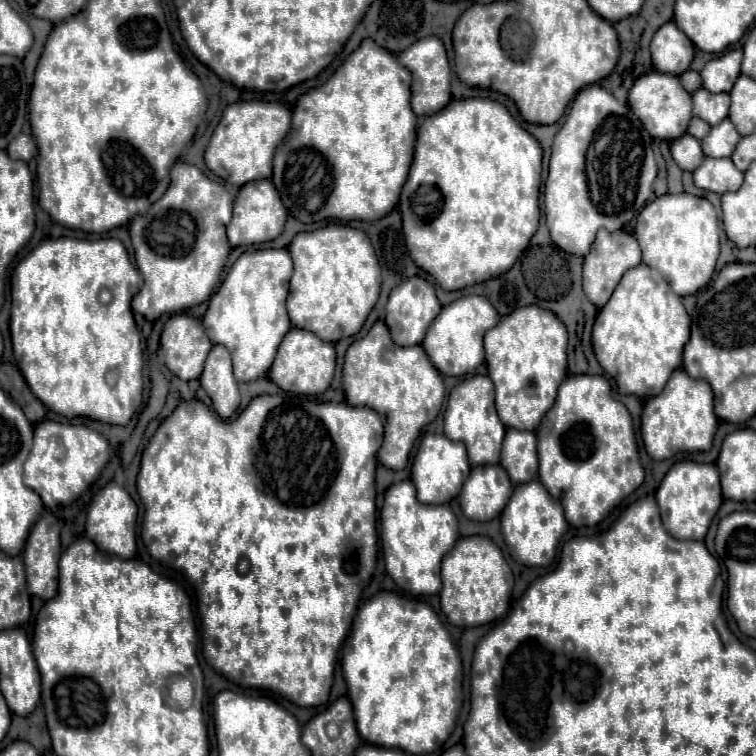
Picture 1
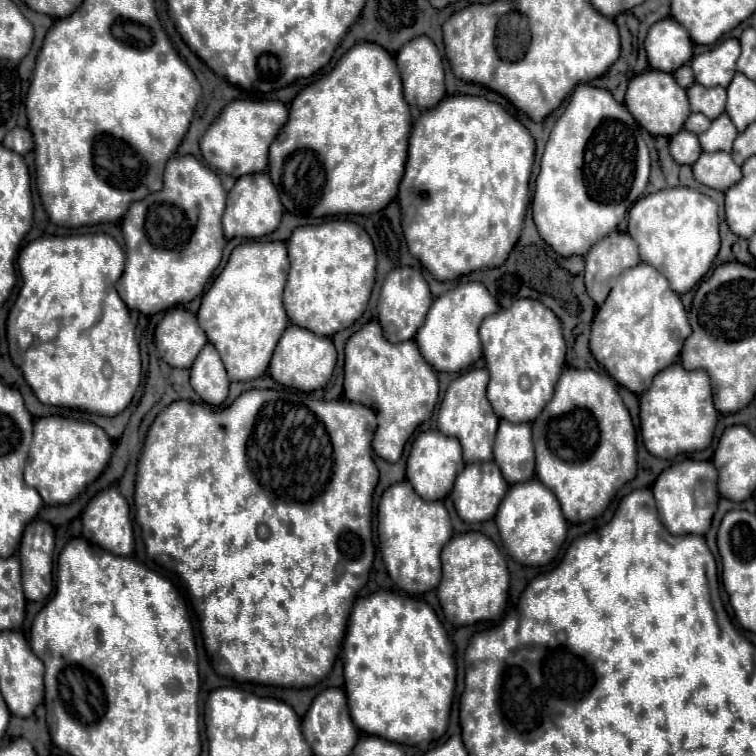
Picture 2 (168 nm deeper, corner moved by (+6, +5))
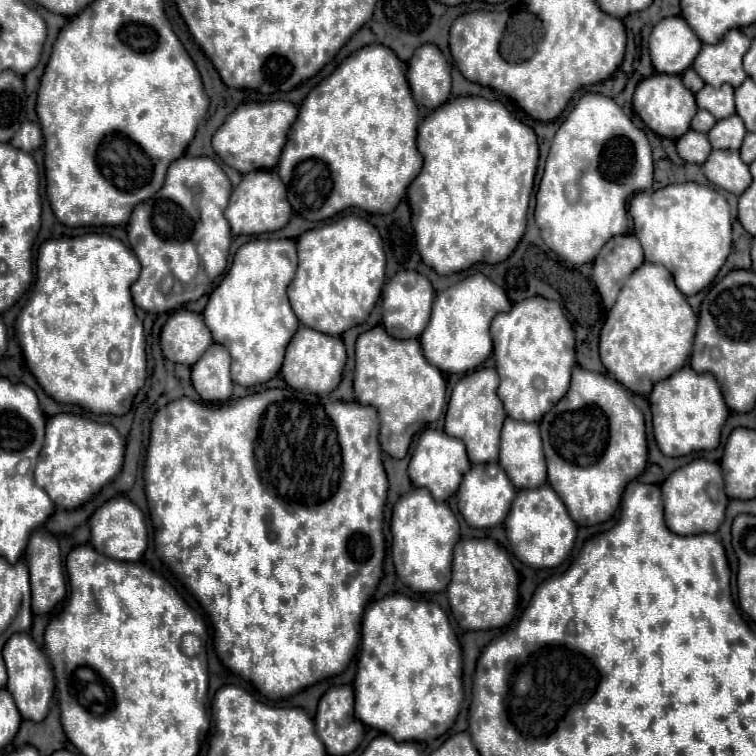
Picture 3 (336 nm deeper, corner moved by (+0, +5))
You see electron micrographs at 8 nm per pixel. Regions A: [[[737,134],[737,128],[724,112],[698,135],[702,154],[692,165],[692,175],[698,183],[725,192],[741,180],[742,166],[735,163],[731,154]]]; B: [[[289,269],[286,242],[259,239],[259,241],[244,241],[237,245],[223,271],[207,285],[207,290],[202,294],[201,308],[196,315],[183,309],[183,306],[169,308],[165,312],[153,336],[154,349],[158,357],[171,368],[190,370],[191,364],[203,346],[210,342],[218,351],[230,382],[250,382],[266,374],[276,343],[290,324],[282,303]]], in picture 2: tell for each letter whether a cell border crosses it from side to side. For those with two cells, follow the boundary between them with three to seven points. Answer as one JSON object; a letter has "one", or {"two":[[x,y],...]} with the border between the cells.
{"A":{"two":[[702,151],[725,150],[730,153]]},"B":{"two":[[196,315],[196,320],[208,341]]}}

